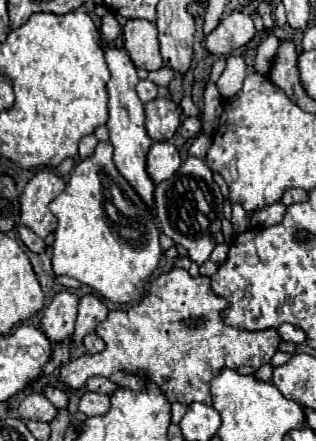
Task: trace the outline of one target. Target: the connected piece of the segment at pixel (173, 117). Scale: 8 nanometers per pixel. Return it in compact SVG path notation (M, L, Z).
M154 98L144 104L146 132L152 140L170 140L180 126L178 104L170 98Z

